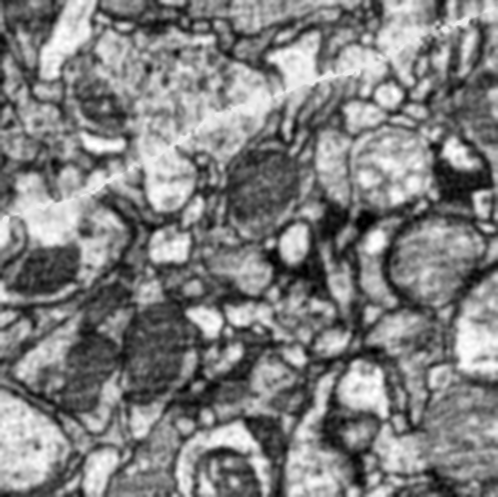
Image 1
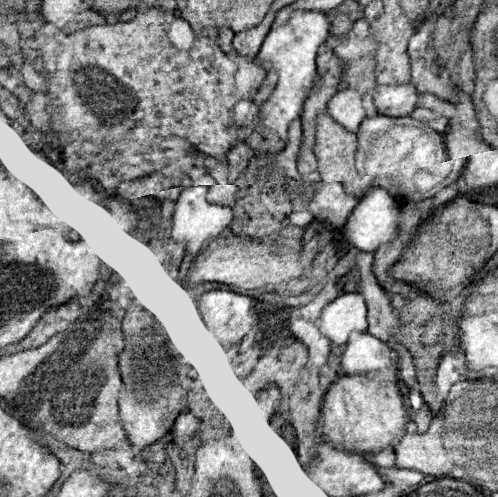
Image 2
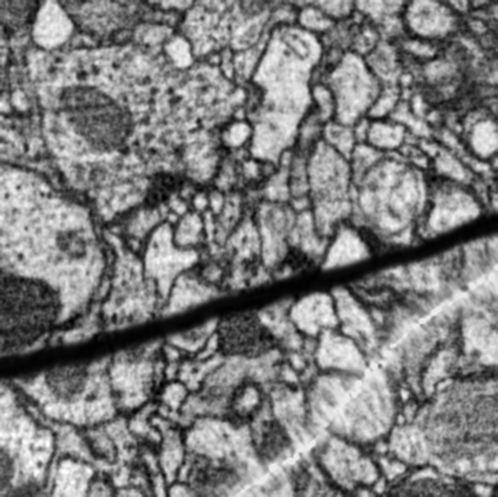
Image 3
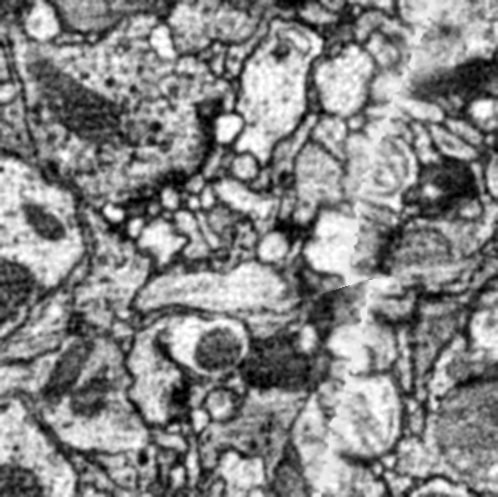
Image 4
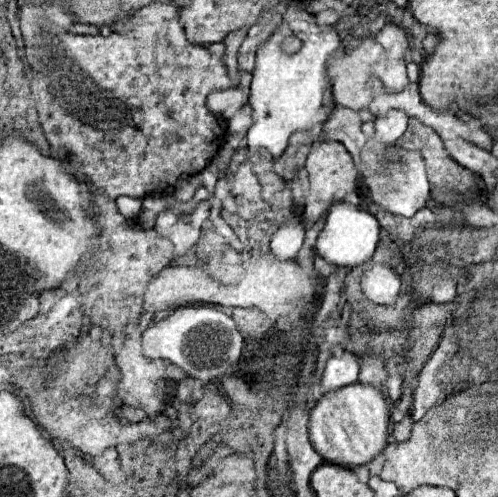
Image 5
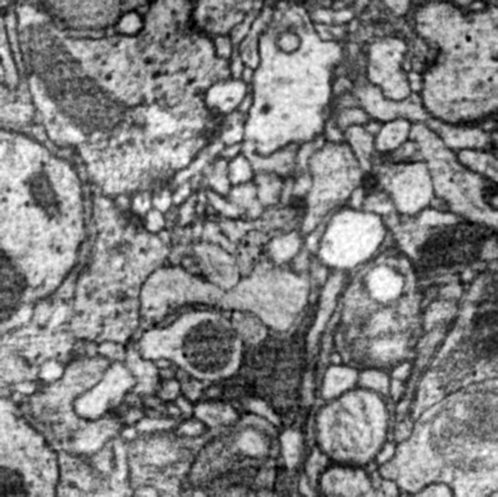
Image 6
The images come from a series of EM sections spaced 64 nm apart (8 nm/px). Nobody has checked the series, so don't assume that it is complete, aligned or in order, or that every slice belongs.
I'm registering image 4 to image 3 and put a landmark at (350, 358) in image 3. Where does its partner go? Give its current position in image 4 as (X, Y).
(370, 362)

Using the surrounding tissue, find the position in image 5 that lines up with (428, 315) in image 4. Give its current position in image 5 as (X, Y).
(414, 323)

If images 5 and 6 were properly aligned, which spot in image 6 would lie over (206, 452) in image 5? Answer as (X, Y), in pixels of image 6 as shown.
(211, 451)

